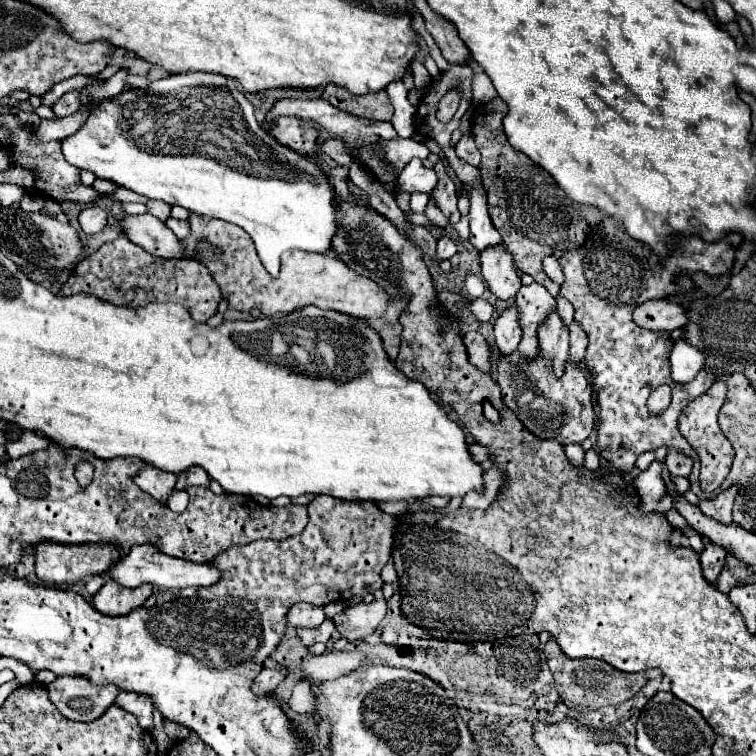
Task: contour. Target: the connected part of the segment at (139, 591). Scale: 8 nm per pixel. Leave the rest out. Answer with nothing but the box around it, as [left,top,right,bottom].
[91,581,153,617]

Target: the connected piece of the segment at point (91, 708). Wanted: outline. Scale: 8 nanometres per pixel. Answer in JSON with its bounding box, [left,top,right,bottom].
[47,677,119,721]

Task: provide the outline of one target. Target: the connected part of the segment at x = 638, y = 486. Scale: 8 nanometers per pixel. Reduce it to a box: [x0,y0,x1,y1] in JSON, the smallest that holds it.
[635,461,665,511]

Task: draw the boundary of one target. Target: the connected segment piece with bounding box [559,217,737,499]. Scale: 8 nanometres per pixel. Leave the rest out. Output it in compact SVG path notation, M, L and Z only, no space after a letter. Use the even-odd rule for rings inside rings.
M613 217L601 219L579 249L563 251L559 259L565 275L561 295L575 307L575 323L589 337L585 367L589 375L593 375L593 387L597 393L597 447L601 457L605 457L607 463L619 473L629 473L641 453L657 451L659 447L681 449L681 453L687 453L695 461L693 473L689 477L691 491L699 499L709 499L709 493L701 491L699 487L697 453L681 437L677 419L683 407L705 393L717 377L713 371L701 369L693 381L685 385L675 383L669 369L673 341L667 341L667 333L655 333L635 325L631 313L637 305L649 299L687 293L693 289L691 275L697 271L703 271L709 277L729 273L735 261L737 243L733 243L731 237L719 239L715 243L703 243L701 237L683 233L677 235L677 243L681 245L679 253L685 257L679 257L677 251L669 255L657 255L649 245L629 237L623 225L619 225ZM659 385L671 387L673 401L663 415L653 417L649 415L645 401Z

